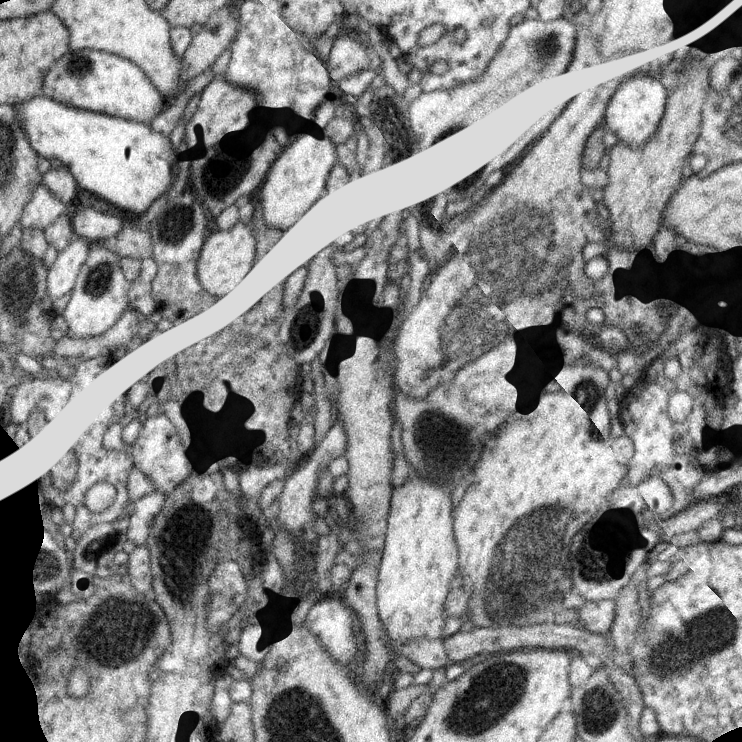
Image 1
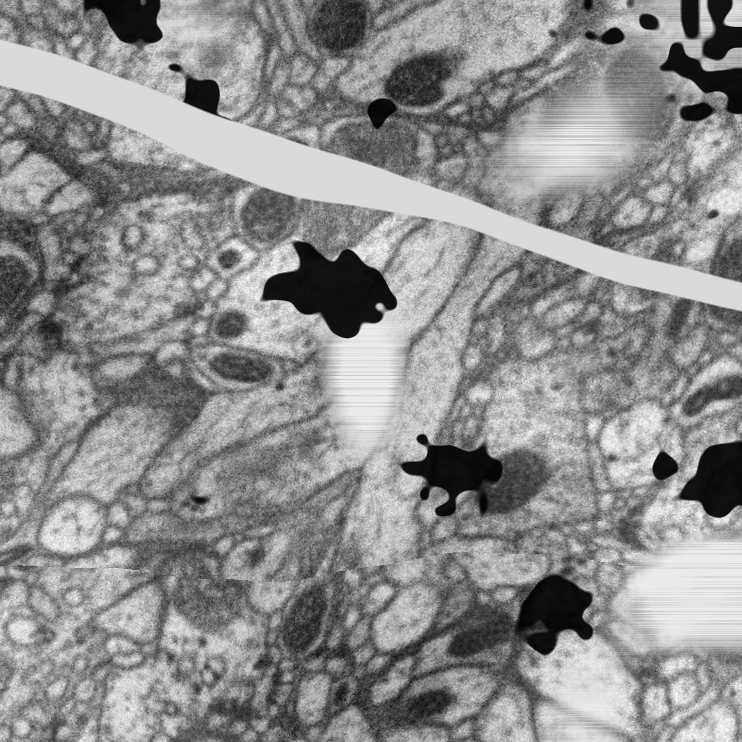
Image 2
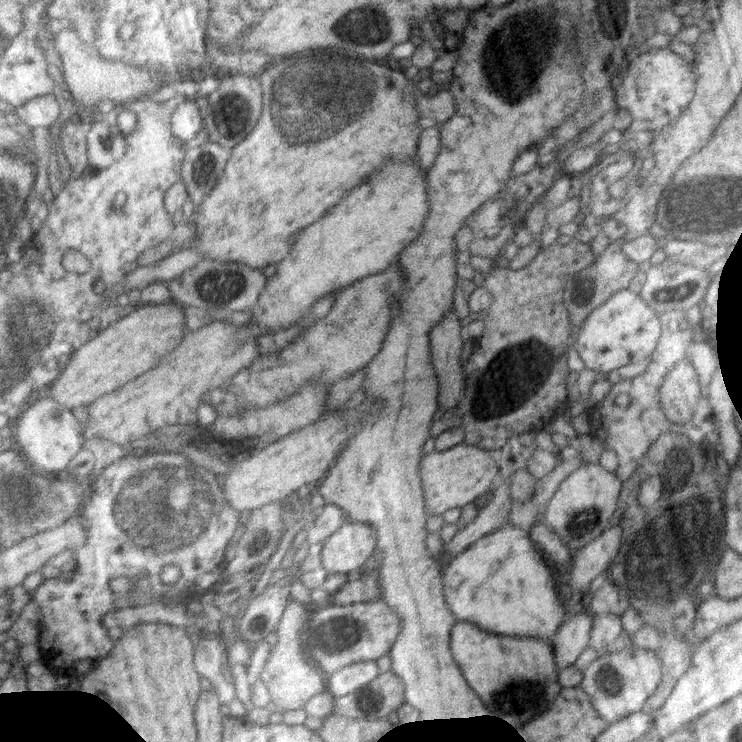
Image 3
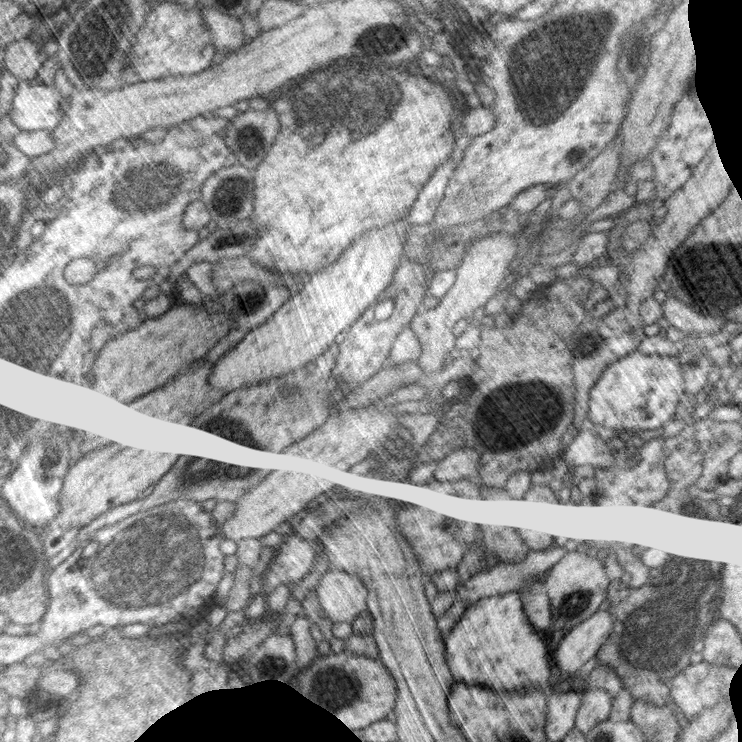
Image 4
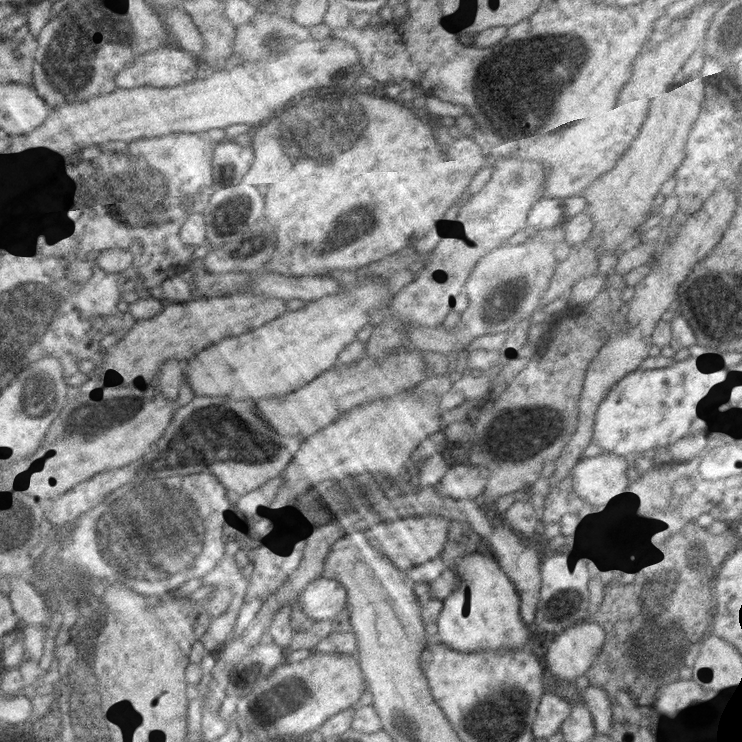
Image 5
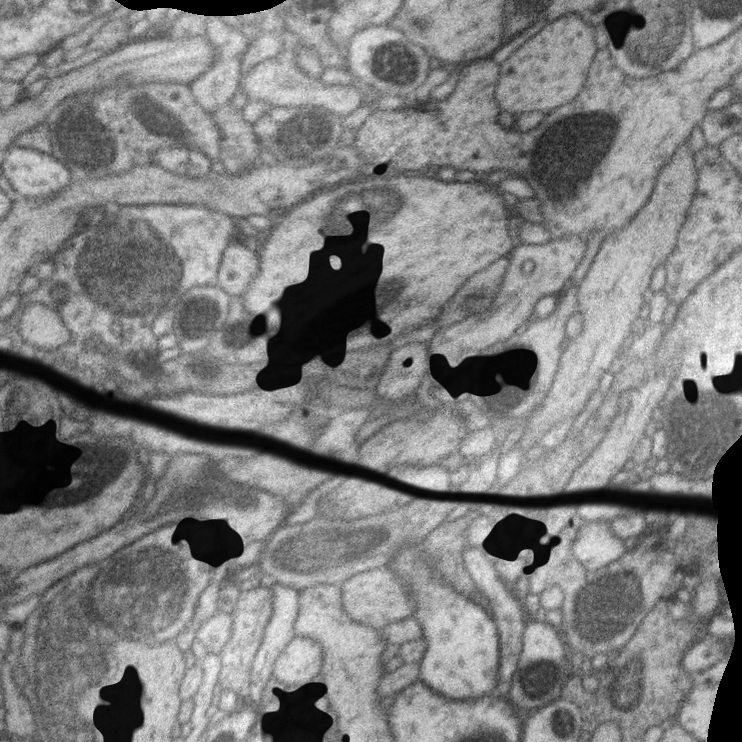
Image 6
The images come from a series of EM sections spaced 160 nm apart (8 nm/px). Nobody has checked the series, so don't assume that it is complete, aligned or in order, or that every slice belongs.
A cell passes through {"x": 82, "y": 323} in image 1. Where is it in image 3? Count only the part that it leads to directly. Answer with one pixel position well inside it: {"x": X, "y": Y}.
{"x": 584, "y": 503}

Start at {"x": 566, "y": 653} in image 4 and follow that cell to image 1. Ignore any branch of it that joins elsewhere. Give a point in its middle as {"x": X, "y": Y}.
{"x": 63, "y": 274}

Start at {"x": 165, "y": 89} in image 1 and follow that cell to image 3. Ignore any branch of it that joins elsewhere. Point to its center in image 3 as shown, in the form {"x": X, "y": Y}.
{"x": 515, "y": 84}

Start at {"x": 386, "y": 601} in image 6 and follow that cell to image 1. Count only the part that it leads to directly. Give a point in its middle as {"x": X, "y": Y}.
{"x": 224, "y": 261}

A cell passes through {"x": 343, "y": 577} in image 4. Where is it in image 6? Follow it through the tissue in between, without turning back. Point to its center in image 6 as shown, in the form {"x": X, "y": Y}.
{"x": 300, "y": 662}

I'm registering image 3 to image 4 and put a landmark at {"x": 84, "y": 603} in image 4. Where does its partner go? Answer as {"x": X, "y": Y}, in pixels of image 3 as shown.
{"x": 103, "y": 541}

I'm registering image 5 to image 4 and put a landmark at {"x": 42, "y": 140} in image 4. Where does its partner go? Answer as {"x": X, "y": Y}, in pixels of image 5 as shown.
{"x": 14, "y": 136}

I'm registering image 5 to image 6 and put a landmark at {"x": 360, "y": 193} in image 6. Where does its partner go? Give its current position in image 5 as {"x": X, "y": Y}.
{"x": 330, "y": 102}

